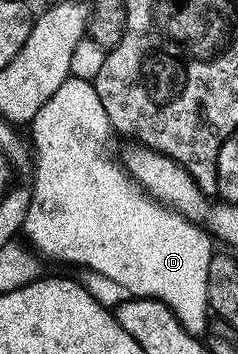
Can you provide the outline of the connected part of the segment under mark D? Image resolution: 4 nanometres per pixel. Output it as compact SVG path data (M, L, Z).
M70 76L63 82L63 86L59 86L59 90L55 90L55 94L51 94L51 98L47 98L47 102L43 102L43 110L39 110L39 114L35 114L35 118L31 121L32 128L33 148L37 151L37 177L34 178L33 184L31 183L31 199L25 215L23 236L26 236L24 239L31 245L33 251L44 257L46 261L47 259L62 260L65 264L78 264L78 269L103 274L103 278L111 278L119 282L119 286L127 286L130 297L149 296L153 300L163 301L192 336L200 337L201 331L208 326L211 316L207 302L207 266L211 266L211 258L215 255L214 237L200 223L182 216L180 212L175 212L171 208L166 208L165 205L153 199L150 193L146 192L118 161L116 164L109 157L111 129L107 110L103 110L103 102L99 102L99 94L93 89L92 83Z

